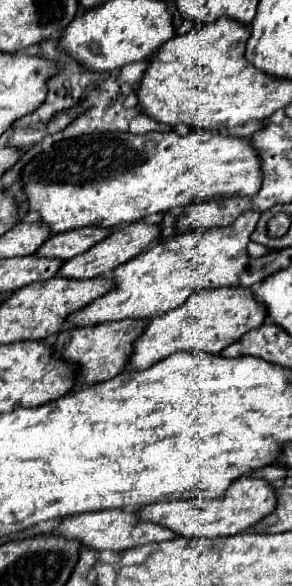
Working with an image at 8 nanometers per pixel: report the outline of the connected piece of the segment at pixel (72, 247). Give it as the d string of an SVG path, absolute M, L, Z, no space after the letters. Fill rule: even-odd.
M82 227L78 231L66 231L66 233L56 233L52 239L48 239L40 249L38 257L60 257L60 259L72 259L102 239L108 237L108 229L102 227Z

